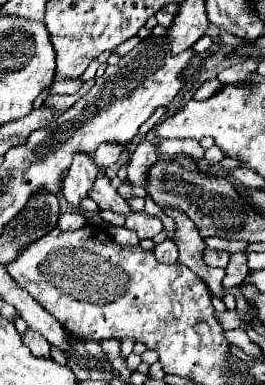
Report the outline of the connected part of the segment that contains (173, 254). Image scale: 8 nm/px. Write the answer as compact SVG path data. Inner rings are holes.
M166 239L154 249L154 254L159 262L173 264L178 261L178 249L171 239Z

